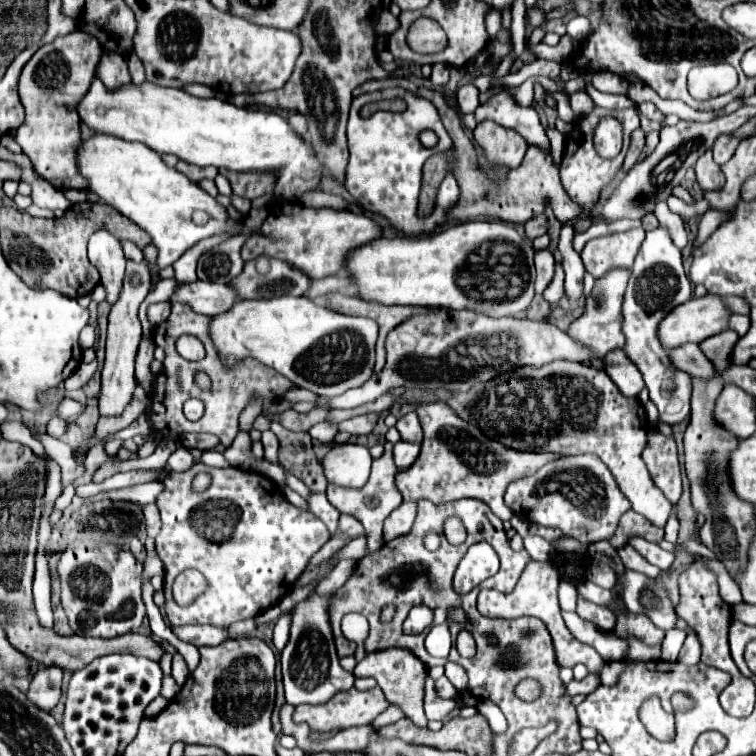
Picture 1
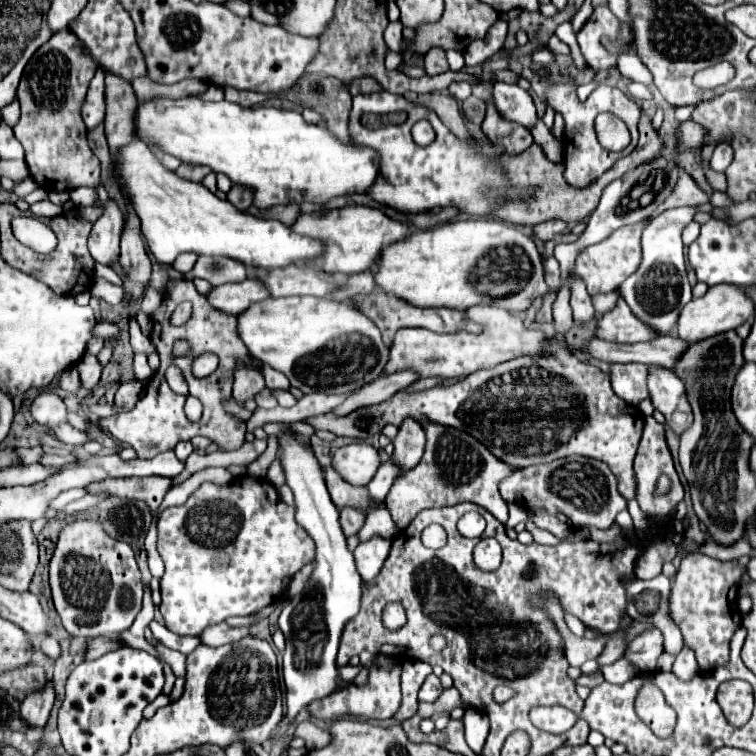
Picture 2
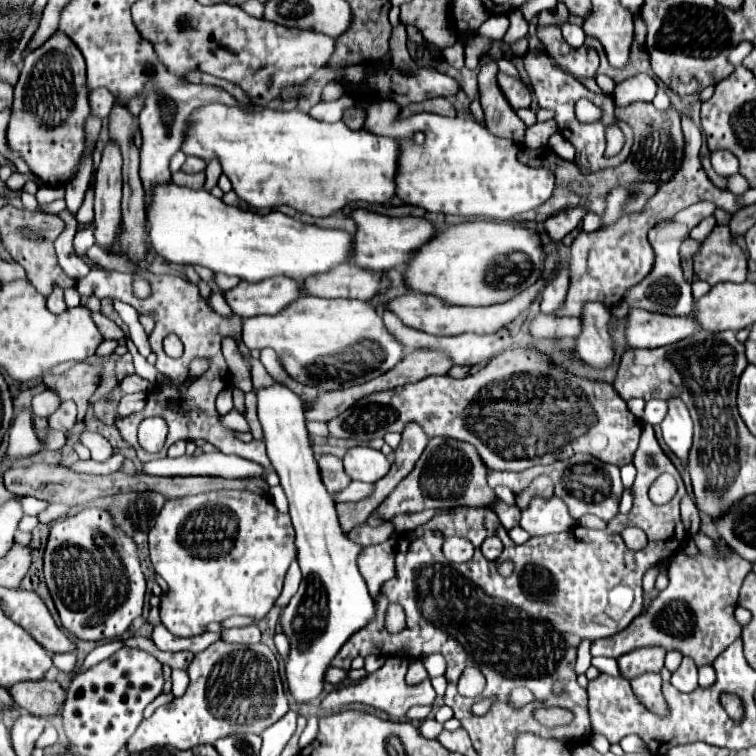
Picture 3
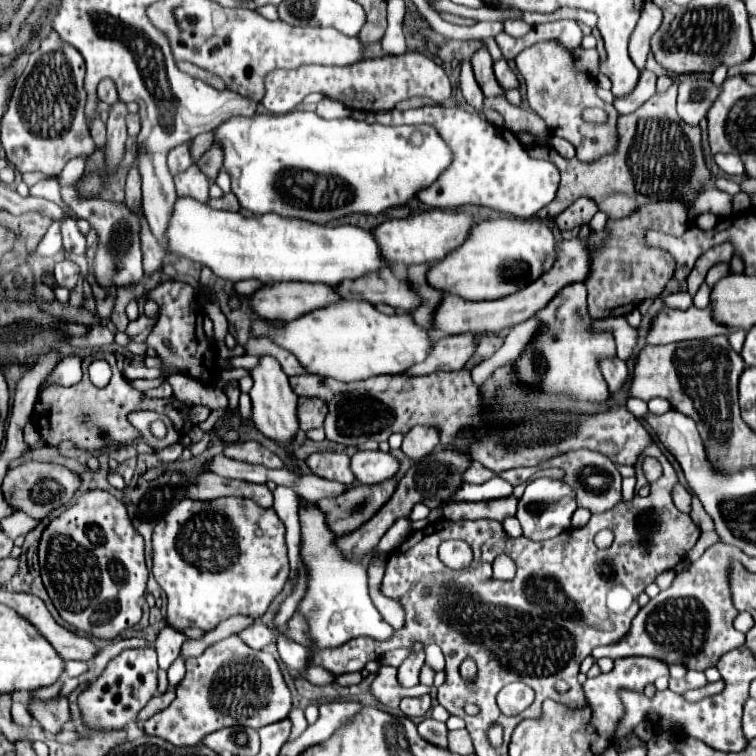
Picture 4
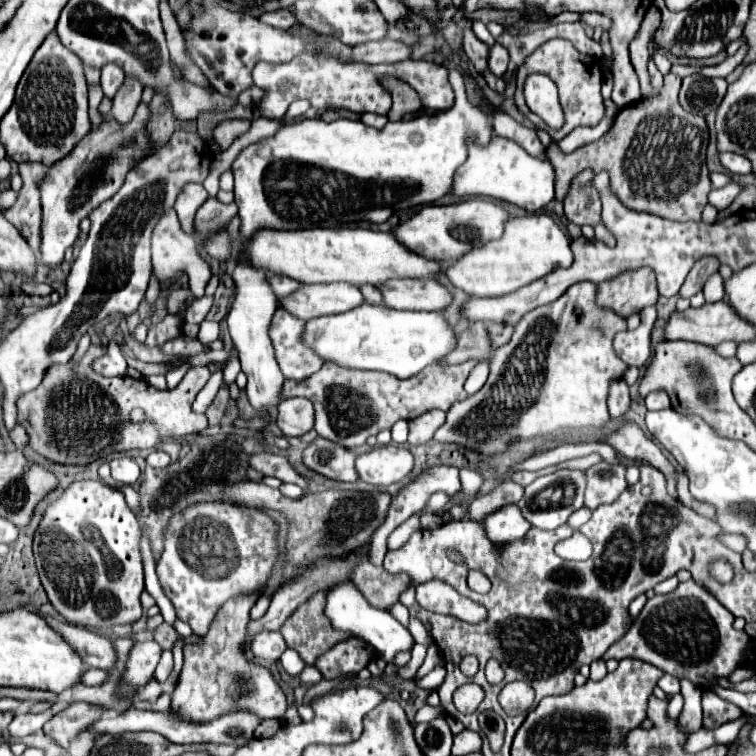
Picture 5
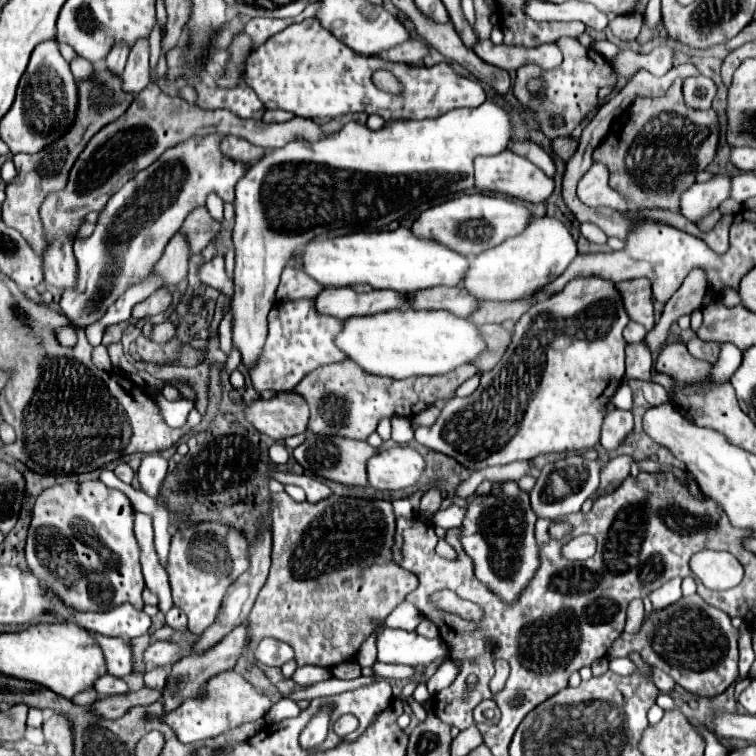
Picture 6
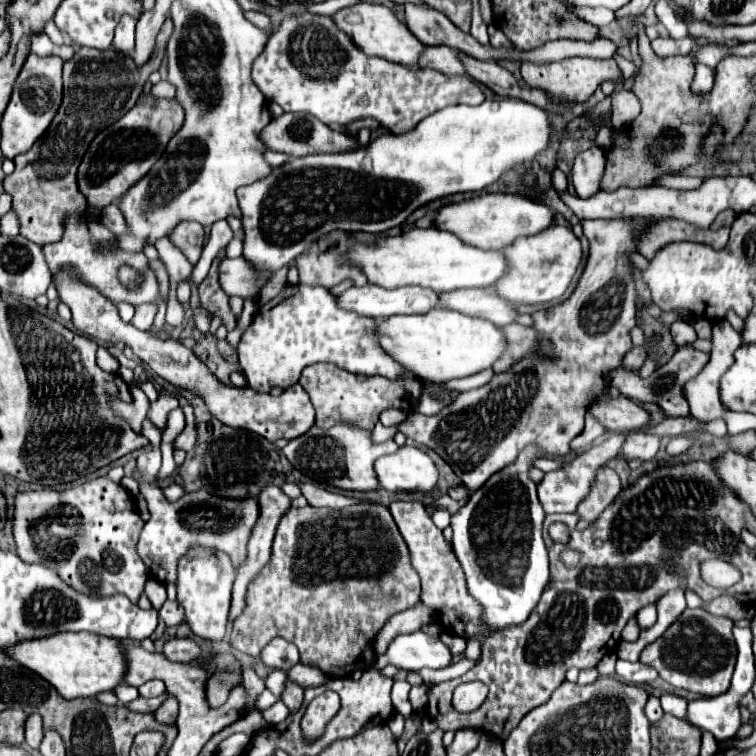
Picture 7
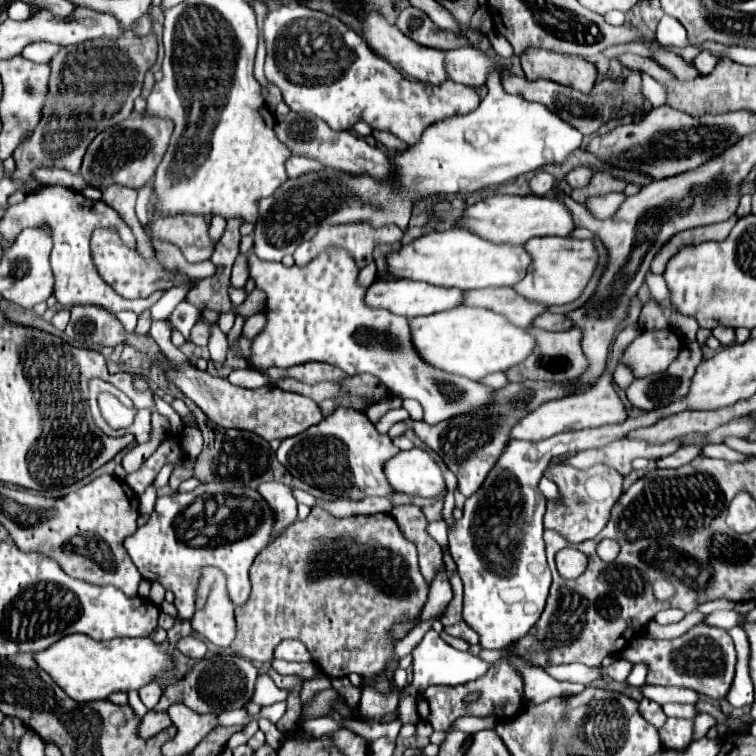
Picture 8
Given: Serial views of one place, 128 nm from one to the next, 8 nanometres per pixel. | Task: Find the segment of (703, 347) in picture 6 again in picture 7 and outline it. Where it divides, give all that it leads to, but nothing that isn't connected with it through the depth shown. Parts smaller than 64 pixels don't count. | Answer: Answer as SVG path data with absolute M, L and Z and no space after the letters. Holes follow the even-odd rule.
M684 344L684 346L678 346L676 354L660 370L656 370L650 378L642 378L638 372L628 372L622 368L612 370L610 386L618 388L620 394L624 394L626 398L632 398L640 404L646 404L646 402L658 404L668 416L686 416L690 406L688 406L686 396L684 396L684 386L686 386L686 382L690 382L692 378L696 378L704 370L704 366L708 364L708 358L710 358L708 354L696 350L690 344Z

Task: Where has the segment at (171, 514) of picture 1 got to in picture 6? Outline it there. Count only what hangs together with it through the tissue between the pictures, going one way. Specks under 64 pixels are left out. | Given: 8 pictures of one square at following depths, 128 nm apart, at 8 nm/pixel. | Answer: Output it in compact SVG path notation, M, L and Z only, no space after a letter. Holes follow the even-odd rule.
M198 522L198 526L188 526L186 530L178 530L178 534L172 536L168 562L170 562L168 576L170 576L174 604L186 612L188 630L192 634L200 636L206 628L210 628L216 622L216 616L218 616L218 610L222 606L222 598L224 598L228 586L248 568L248 540L240 532L228 528L220 522Z

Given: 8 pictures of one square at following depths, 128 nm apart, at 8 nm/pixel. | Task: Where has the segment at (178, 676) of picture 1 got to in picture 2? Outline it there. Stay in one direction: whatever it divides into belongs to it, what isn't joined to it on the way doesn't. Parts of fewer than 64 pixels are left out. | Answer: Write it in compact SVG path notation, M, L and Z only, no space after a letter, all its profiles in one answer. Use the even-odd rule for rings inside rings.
M156 644L156 652L158 652L160 660L166 662L166 664L172 668L172 672L174 672L176 676L184 676L186 656L182 656L180 652L174 652L174 650L170 650L170 648L162 646L162 644Z

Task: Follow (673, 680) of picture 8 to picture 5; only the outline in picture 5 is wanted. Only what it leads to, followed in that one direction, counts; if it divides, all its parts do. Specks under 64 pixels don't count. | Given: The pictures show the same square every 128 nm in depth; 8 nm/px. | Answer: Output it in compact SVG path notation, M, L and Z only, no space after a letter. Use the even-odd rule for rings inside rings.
M694 580L680 582L674 592L650 598L630 630L602 658L638 658L676 678L688 678L694 686L708 692L712 686L718 686L718 678L728 678L746 654L750 636L744 630L734 630L732 622L734 616Z

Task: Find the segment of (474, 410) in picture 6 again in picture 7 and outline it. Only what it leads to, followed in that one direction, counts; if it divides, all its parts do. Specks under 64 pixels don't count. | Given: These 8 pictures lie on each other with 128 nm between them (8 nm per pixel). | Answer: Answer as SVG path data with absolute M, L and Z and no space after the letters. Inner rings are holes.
M616 218L616 220L580 220L584 228L584 236L590 240L590 256L584 268L584 274L574 290L574 294L548 310L540 310L532 314L534 328L540 334L546 334L550 342L554 342L554 354L558 354L558 362L546 362L544 358L530 354L518 366L496 374L490 384L462 392L456 402L448 408L442 408L434 416L408 414L408 418L398 426L406 438L416 440L432 448L440 458L448 462L454 474L462 480L462 484L474 492L478 490L494 472L502 470L518 456L518 450L530 442L538 442L538 446L546 446L550 456L566 456L570 452L570 442L584 430L584 408L598 390L608 386L610 370L620 368L622 354L632 348L630 332L636 326L636 286L632 276L630 254L638 252L638 238L650 228L654 218Z

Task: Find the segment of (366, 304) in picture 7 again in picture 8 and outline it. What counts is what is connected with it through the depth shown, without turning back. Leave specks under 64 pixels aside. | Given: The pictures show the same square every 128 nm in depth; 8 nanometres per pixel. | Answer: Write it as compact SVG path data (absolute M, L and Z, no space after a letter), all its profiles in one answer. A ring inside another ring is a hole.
M378 280L368 288L366 294L366 302L370 306L378 306L378 308L386 308L394 314L400 316L428 316L428 314L436 314L442 310L452 310L458 306L464 306L466 300L466 292L458 290L458 288L444 288L444 286L432 286L428 282L414 282L414 280L392 280L392 282L384 282Z

